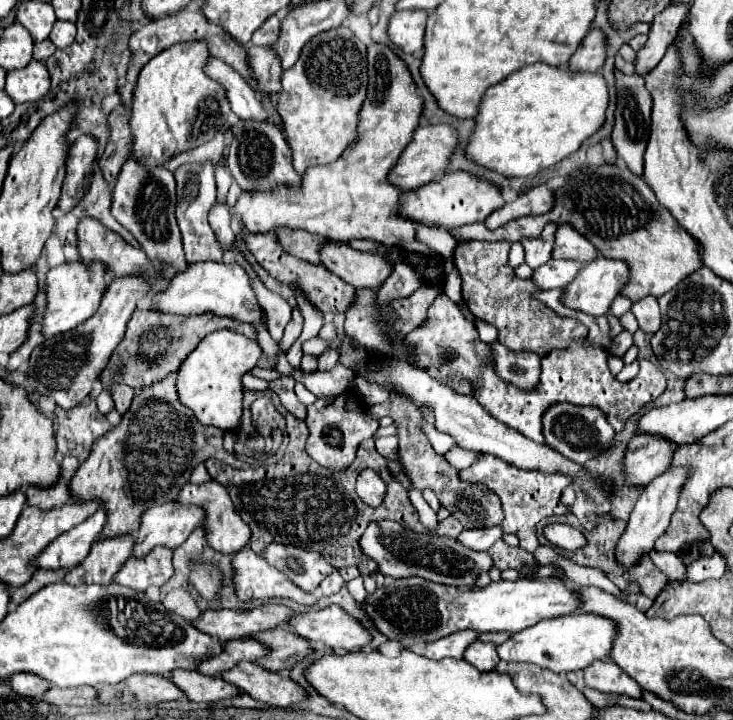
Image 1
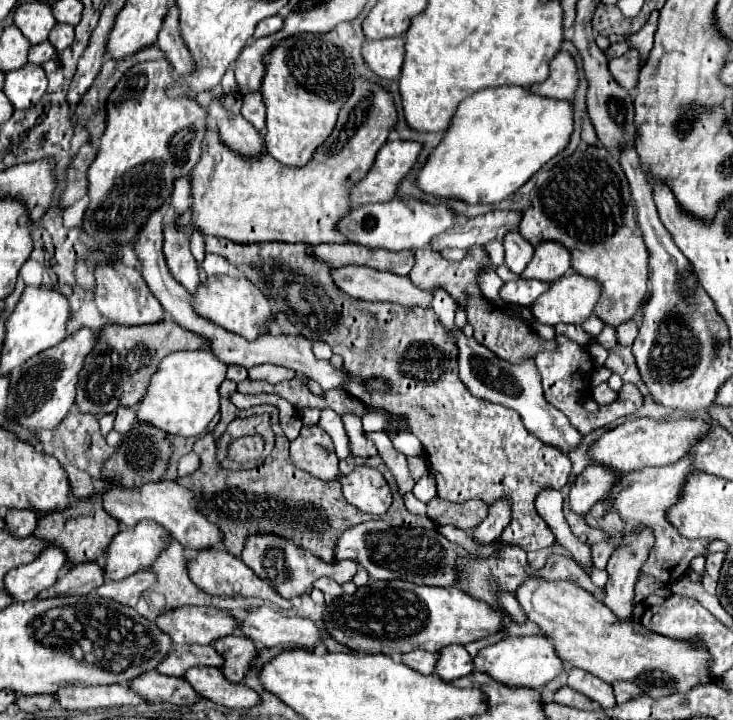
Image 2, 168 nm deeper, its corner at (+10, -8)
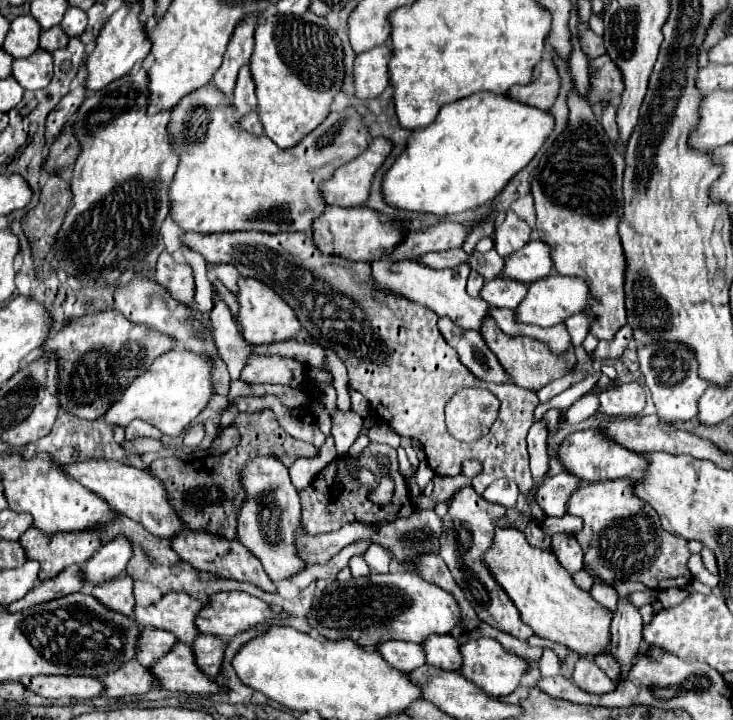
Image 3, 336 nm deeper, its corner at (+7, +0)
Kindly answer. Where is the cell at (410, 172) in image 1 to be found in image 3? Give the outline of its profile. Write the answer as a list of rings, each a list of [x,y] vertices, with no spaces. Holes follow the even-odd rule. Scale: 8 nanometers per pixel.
[[[372,138],[368,148],[358,158],[340,166],[332,178],[322,182],[320,192],[328,206],[362,206],[368,198],[374,172],[390,154],[392,144],[386,138]]]

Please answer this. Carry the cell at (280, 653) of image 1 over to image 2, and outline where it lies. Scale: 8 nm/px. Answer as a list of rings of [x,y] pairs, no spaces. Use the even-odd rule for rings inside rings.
[[[243,634],[225,636],[219,642],[215,642],[213,646],[219,654],[223,654],[225,666],[221,668],[221,672],[231,682],[243,682],[247,672],[255,666],[257,656],[259,656],[259,650],[253,644],[253,640]]]

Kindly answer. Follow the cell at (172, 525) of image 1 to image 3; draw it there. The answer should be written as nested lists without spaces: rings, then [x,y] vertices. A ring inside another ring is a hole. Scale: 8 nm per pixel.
[[[118,536],[112,542],[104,544],[88,562],[80,566],[82,578],[94,586],[114,580],[116,576],[124,574],[130,556],[132,556],[130,542],[124,536]]]

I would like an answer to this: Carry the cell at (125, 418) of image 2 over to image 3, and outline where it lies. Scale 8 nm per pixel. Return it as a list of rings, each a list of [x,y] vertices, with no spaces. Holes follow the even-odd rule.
[[[134,420],[126,428],[126,440],[136,440],[136,438],[156,438],[156,440],[160,440],[162,434],[154,426],[150,426],[150,424],[142,422],[142,420]]]

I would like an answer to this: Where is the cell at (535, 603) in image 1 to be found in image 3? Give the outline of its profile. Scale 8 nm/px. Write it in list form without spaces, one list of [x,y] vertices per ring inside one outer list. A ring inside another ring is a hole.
[[[402,570],[328,584],[322,596],[312,600],[308,622],[324,638],[348,638],[358,646],[376,646],[386,640],[420,644],[430,634],[448,634],[460,622],[460,608],[450,592]]]

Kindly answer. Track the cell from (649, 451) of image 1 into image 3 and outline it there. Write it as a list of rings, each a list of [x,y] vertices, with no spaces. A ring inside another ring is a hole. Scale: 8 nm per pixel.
[[[560,472],[558,476],[544,478],[540,482],[534,498],[546,516],[564,516],[568,496],[576,488],[578,488],[578,478],[574,478],[568,472]]]

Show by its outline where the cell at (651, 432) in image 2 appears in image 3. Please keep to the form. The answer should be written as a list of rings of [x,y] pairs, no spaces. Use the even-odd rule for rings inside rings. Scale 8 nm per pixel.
[[[584,430],[570,434],[556,452],[560,464],[576,476],[580,482],[598,482],[598,480],[616,480],[616,478],[640,478],[648,466],[648,460],[624,446],[616,446],[596,430]]]

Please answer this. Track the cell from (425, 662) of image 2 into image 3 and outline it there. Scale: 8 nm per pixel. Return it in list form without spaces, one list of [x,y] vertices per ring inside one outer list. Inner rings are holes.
[[[384,642],[376,646],[376,650],[390,666],[396,666],[396,670],[402,674],[408,674],[424,664],[424,650],[414,642]]]

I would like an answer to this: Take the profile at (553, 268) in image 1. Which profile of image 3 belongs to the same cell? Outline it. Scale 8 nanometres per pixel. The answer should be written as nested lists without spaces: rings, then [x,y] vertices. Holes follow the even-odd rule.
[[[494,278],[494,280],[484,282],[480,290],[480,298],[494,308],[514,310],[522,302],[526,290],[528,290],[526,284],[506,280],[506,278]]]

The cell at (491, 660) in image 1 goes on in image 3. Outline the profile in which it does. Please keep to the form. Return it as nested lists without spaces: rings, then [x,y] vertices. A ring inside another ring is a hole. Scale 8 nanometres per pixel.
[[[432,634],[432,638],[426,638],[422,642],[426,664],[442,668],[442,670],[458,670],[462,664],[460,658],[460,642],[456,642],[452,636],[440,636]]]

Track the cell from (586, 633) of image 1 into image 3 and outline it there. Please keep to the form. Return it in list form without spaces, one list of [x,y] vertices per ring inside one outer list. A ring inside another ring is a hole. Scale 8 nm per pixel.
[[[476,638],[470,640],[466,644],[460,646],[460,654],[462,654],[462,666],[460,666],[460,674],[470,680],[476,688],[484,690],[488,696],[498,698],[504,694],[510,694],[518,684],[522,674],[526,674],[526,670],[530,668],[528,662],[524,662],[522,658],[508,654],[496,640],[492,638]]]

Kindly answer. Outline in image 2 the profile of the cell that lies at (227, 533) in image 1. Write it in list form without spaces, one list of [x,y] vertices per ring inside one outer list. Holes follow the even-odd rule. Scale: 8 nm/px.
[[[161,480],[155,484],[145,484],[139,490],[127,490],[127,488],[111,488],[103,496],[103,506],[105,510],[117,518],[125,526],[135,526],[143,518],[151,518],[165,526],[175,540],[183,544],[183,548],[201,552],[207,548],[213,548],[223,542],[225,536],[221,536],[221,530],[217,524],[209,522],[205,514],[199,510],[199,502],[195,498],[193,490],[185,490],[185,486],[179,486],[173,480]]]

